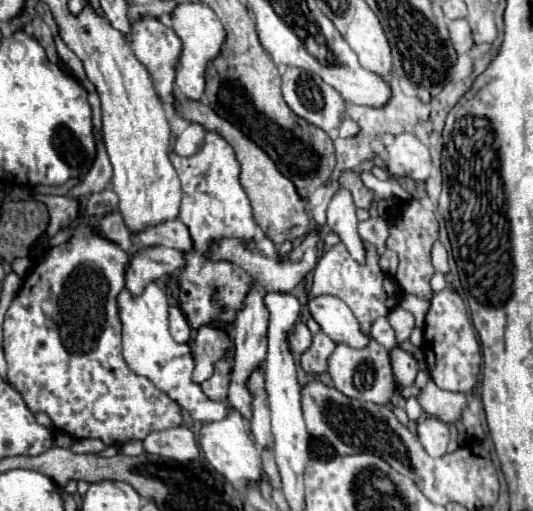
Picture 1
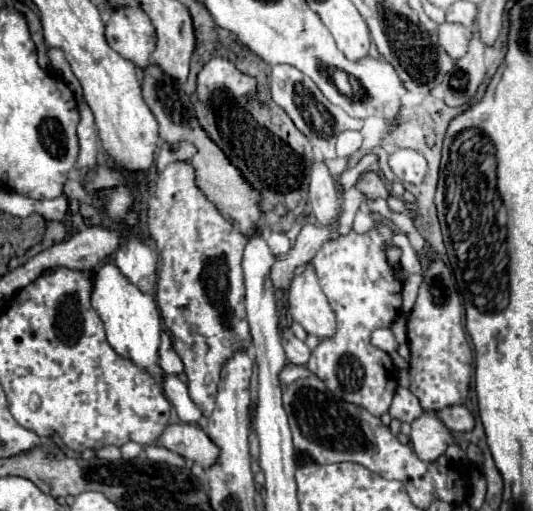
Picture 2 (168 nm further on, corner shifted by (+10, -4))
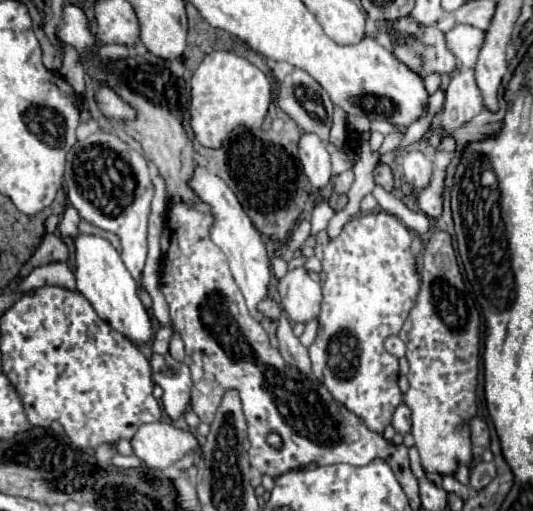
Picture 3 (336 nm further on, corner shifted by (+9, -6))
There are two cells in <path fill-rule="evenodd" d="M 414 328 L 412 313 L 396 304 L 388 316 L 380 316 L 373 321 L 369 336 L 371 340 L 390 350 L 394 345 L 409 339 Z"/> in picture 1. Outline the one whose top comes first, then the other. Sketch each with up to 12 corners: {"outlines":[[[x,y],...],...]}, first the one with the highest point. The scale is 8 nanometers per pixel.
{"outlines":[[[396,304],[387,316],[397,344],[415,328],[412,313]],[[387,316],[371,325],[369,336],[390,350],[397,344]]]}

